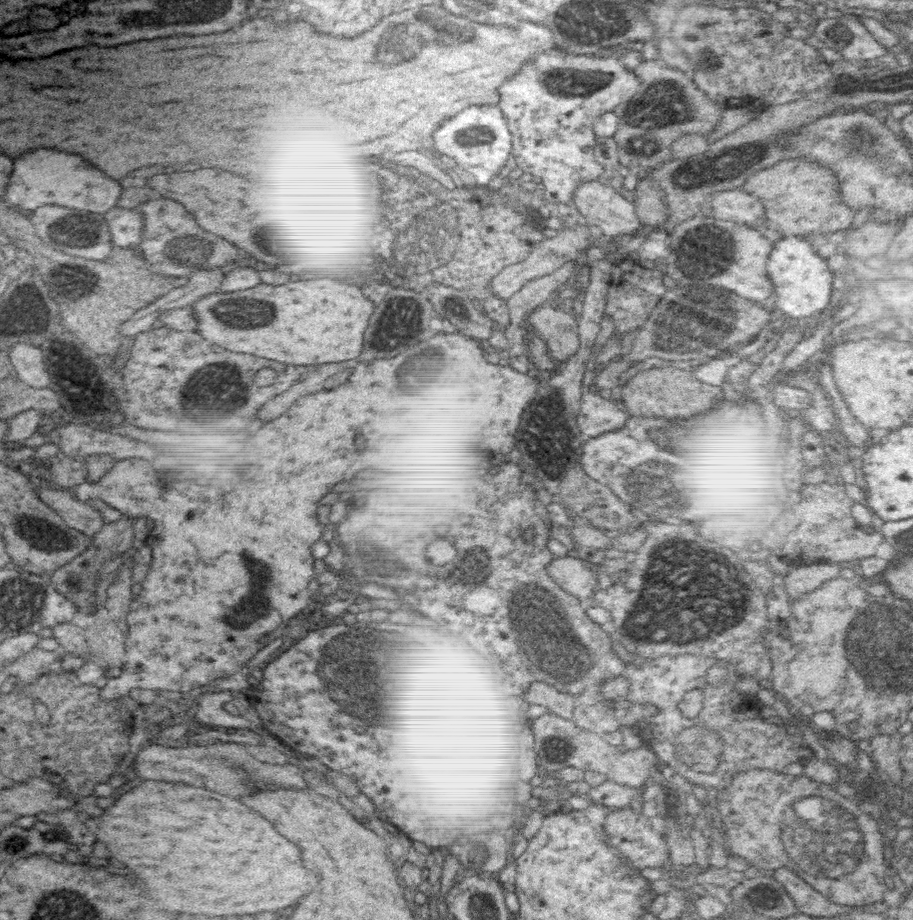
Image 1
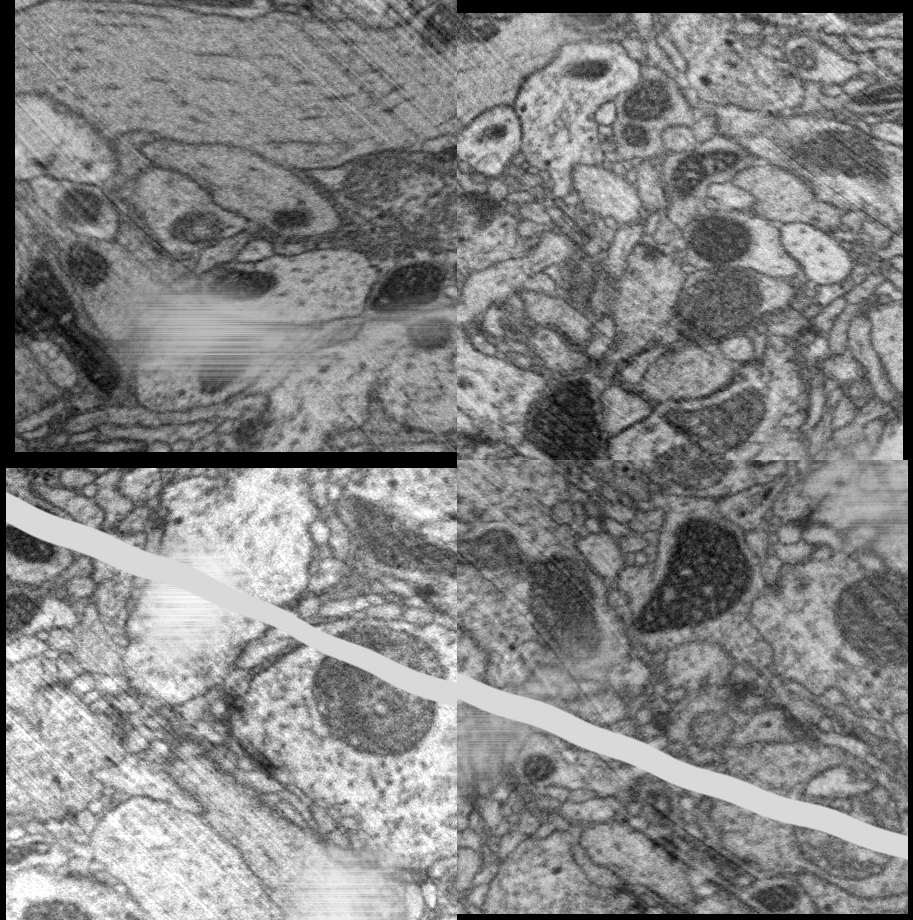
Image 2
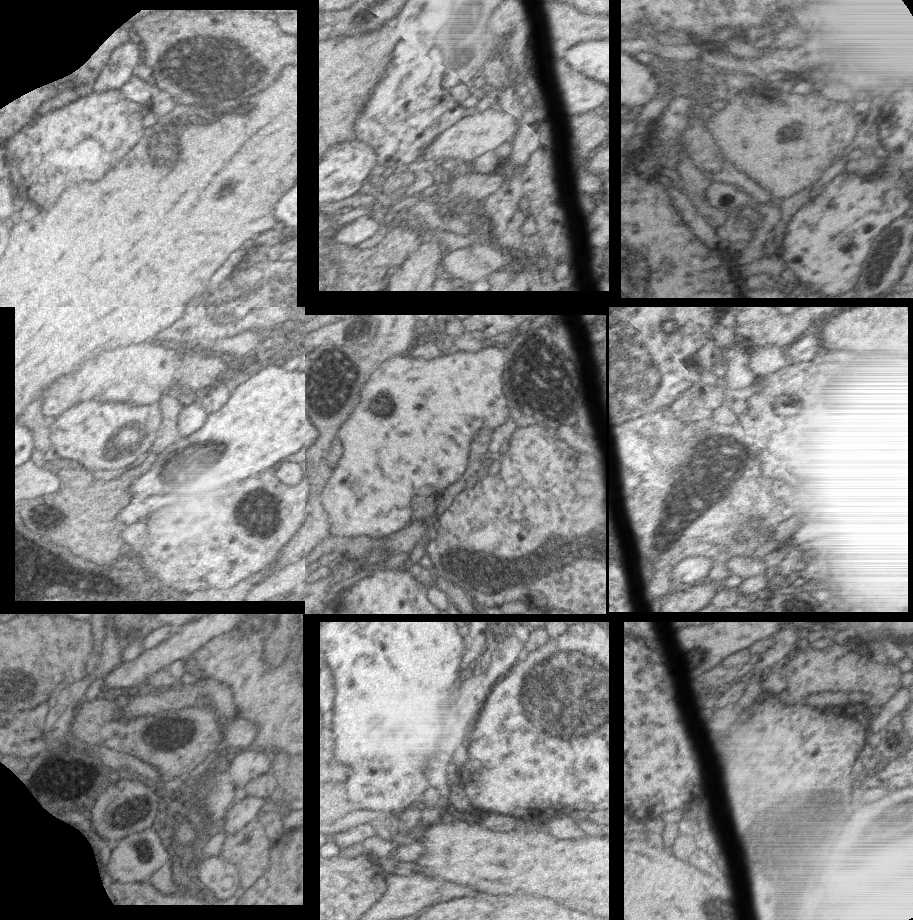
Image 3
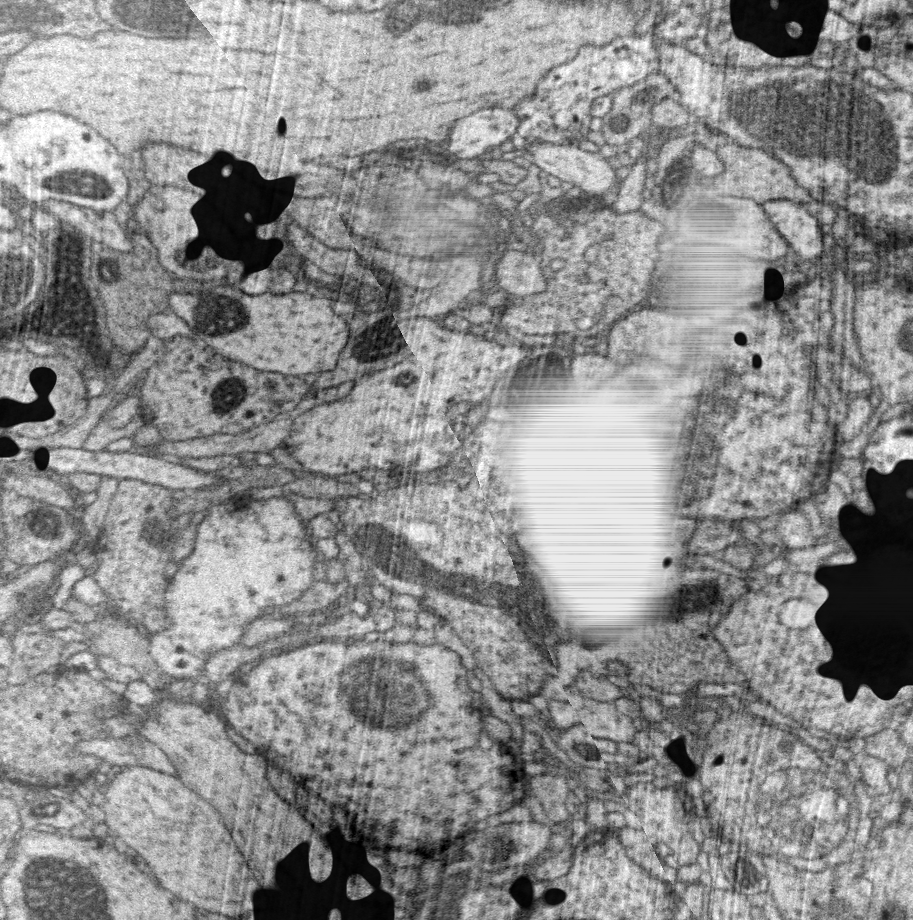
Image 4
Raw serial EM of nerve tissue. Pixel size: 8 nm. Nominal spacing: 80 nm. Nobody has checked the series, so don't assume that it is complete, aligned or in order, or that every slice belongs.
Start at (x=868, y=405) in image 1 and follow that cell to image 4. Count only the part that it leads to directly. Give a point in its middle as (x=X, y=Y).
(x=908, y=341)

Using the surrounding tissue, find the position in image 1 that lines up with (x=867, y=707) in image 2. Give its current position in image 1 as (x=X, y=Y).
(x=853, y=732)

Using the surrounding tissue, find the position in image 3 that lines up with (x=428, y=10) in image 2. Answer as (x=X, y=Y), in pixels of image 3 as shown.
(x=142, y=142)

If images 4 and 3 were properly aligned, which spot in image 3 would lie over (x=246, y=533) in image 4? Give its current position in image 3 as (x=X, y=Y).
(x=379, y=632)

